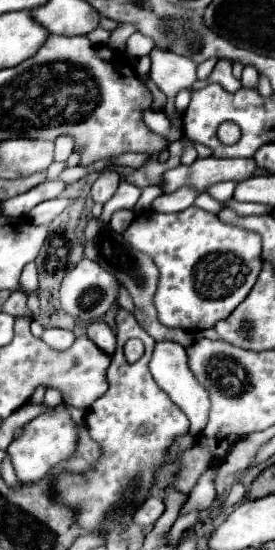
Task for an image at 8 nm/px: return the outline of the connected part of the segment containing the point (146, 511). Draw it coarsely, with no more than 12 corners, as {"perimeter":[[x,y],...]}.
{"perimeter":[[158,497],[148,499],[136,509],[132,521],[146,527],[164,513]]}

